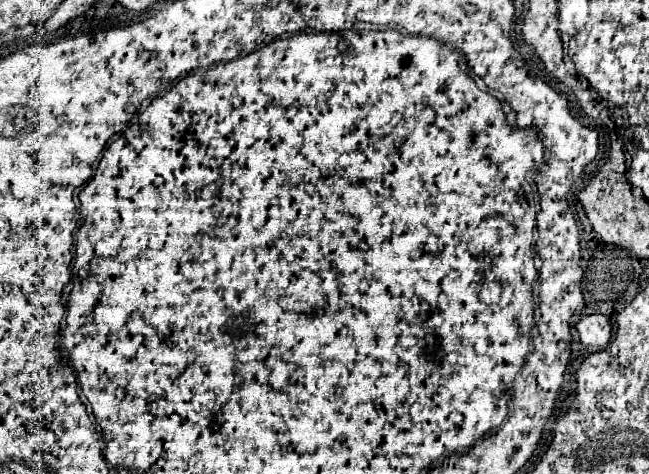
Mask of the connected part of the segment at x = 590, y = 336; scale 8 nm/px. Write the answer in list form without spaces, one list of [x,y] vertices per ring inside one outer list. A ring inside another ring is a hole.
[[[594,313],[594,315],[584,315],[576,323],[580,341],[584,345],[594,345],[594,347],[606,347],[612,337],[612,323],[606,315]]]

